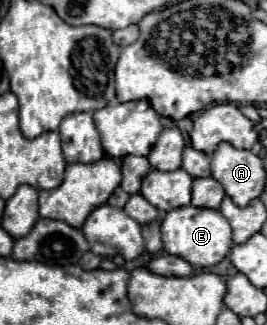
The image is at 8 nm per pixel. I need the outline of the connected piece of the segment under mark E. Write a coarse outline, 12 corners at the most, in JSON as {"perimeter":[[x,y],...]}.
{"perimeter":[[182,206],[164,216],[168,254],[216,266],[232,248],[220,210]]}

